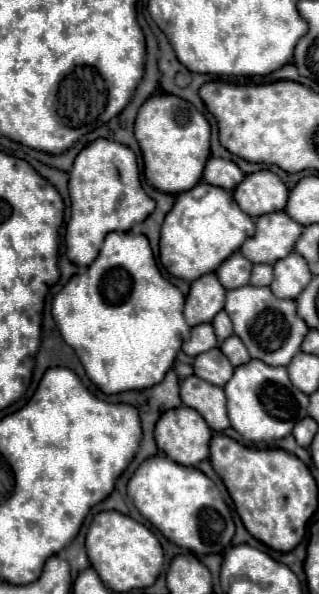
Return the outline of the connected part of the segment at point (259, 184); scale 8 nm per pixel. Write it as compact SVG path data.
M258 171L244 177L234 189L234 197L240 209L256 219L264 213L282 211L288 203L288 189L272 171Z

